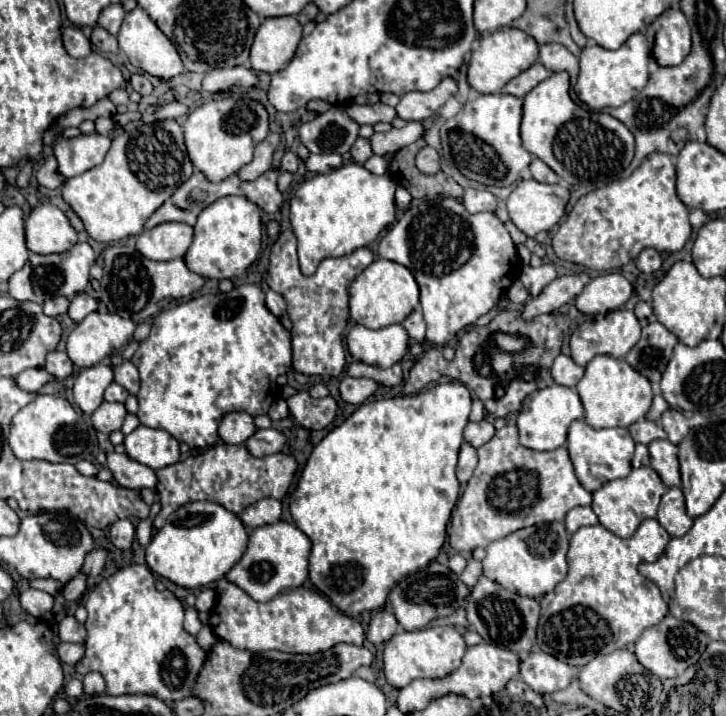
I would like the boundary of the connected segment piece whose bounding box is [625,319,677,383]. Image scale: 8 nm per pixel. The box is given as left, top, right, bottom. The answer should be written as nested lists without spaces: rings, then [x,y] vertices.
[[[653,319],[647,327],[643,327],[641,341],[637,341],[637,345],[633,345],[633,349],[625,355],[625,361],[651,383],[659,383],[675,345],[677,337]]]

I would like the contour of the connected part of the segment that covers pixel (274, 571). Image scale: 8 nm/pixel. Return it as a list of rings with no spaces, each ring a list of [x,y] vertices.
[[[275,521],[253,529],[243,557],[231,567],[225,579],[245,589],[245,593],[249,593],[255,601],[269,601],[281,591],[287,591],[291,587],[301,587],[307,581],[309,551],[311,551],[311,541],[297,525],[287,521]]]

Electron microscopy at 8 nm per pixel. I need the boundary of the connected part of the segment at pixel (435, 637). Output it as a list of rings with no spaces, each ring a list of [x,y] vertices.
[[[451,625],[425,627],[419,631],[405,631],[405,633],[393,635],[385,643],[383,673],[387,677],[387,683],[395,689],[401,689],[401,687],[409,685],[413,679],[421,679],[421,677],[439,679],[439,677],[453,673],[459,667],[465,649],[467,649],[467,645],[463,641],[463,635]]]

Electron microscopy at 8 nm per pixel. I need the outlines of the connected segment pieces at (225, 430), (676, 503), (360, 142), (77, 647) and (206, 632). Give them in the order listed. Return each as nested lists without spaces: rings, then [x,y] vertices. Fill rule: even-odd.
[[[227,413],[219,425],[219,437],[225,443],[241,445],[257,431],[249,413]]]
[[[669,487],[667,493],[661,497],[657,521],[671,537],[681,537],[691,529],[693,519],[685,511],[685,499],[679,487]]]
[[[359,137],[359,139],[353,143],[353,147],[351,147],[351,157],[353,157],[353,161],[363,165],[363,163],[365,163],[365,161],[367,161],[371,155],[373,155],[373,151],[371,151],[369,141]]]
[[[59,643],[57,645],[57,655],[63,663],[75,665],[85,653],[85,647],[81,643]]]
[[[203,627],[201,631],[199,631],[199,635],[197,635],[197,643],[201,645],[201,649],[205,649],[205,651],[209,651],[215,643],[217,643],[217,637],[213,635],[213,631],[211,631],[211,627]]]

